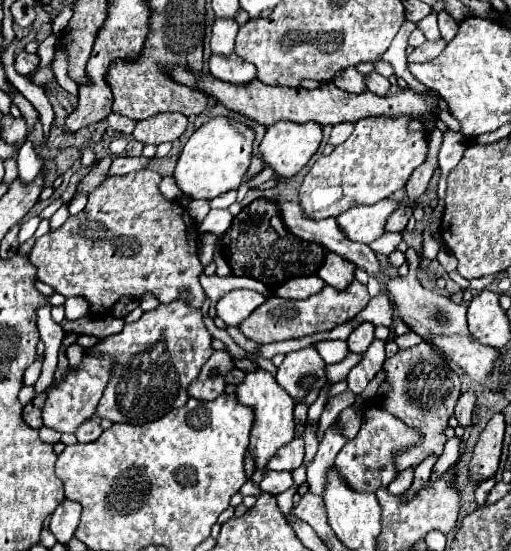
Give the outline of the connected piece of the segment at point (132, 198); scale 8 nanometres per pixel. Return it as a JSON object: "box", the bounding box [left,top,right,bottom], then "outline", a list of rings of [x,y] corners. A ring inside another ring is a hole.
{"box":[29,170,205,316],"outline":[[[151,170],[105,178],[95,190],[89,192],[85,210],[69,216],[57,232],[47,232],[37,238],[29,254],[31,264],[37,268],[37,280],[49,284],[65,298],[83,296],[89,302],[93,316],[101,316],[101,310],[109,310],[121,296],[143,298],[145,294],[153,294],[161,304],[167,304],[179,296],[179,290],[187,290],[191,304],[199,308],[205,292],[199,284],[203,266],[197,258],[197,224],[183,206],[163,198],[157,188],[159,180],[161,176]]]}

